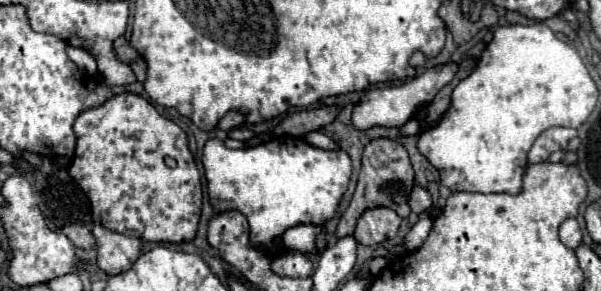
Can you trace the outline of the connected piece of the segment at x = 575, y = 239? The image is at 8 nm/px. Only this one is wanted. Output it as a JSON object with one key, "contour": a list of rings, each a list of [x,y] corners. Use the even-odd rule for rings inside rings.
{"contour":[[[569,218],[561,224],[559,228],[559,236],[561,236],[561,242],[569,248],[577,248],[581,244],[581,228],[577,224],[575,218]]]}

